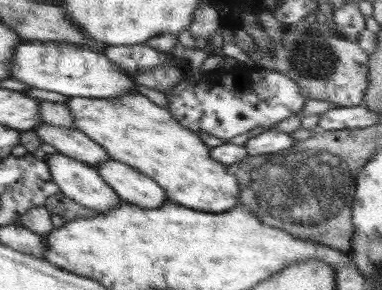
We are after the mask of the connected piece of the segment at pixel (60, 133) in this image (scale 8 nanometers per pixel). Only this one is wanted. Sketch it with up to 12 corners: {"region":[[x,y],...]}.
{"region":[[41,121],[34,133],[56,151],[98,167],[111,157],[77,128]]}

